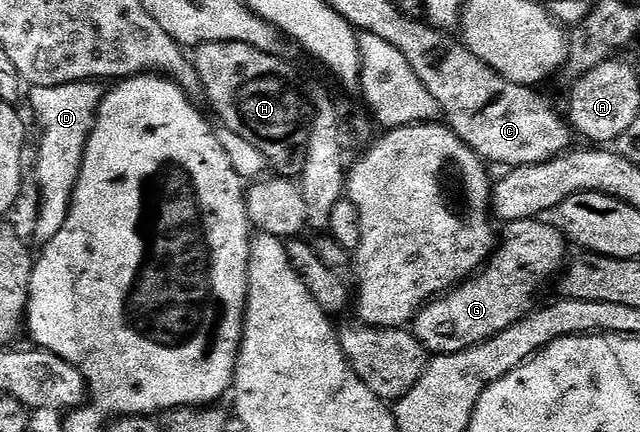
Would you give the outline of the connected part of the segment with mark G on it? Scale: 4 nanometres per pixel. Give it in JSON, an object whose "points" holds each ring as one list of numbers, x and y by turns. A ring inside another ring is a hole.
{"points":[[543,219,519,220,507,225,488,257,483,268,475,276,469,276,463,284,451,292,428,301,419,309,410,331,429,353,449,356,467,348,478,346,514,326,537,307,536,295,540,287,565,267,564,244,566,237,555,223,543,224]]}

